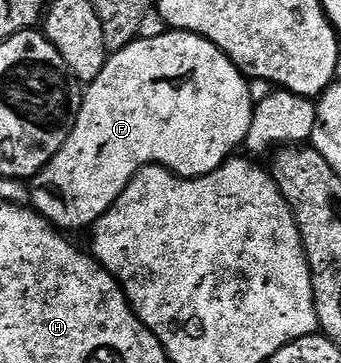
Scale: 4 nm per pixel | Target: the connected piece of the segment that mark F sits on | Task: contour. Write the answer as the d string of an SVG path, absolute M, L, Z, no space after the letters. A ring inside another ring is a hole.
M170 29L166 33L162 33L162 37L150 37L149 39L137 37L133 39L132 43L126 45L121 51L111 52L102 73L98 73L94 82L87 84L82 109L78 113L78 121L74 125L70 137L66 137L66 145L62 145L62 149L58 149L55 157L30 180L30 206L32 210L37 211L43 219L47 219L53 227L63 229L65 232L76 231L79 227L88 229L106 214L110 205L114 205L114 201L118 201L118 197L124 192L126 185L130 185L130 181L144 167L164 167L184 179L197 179L203 175L214 173L214 169L218 169L227 159L233 158L239 152L236 151L239 147L241 150L245 146L254 110L248 84L249 80L246 76L215 45L189 31Z

